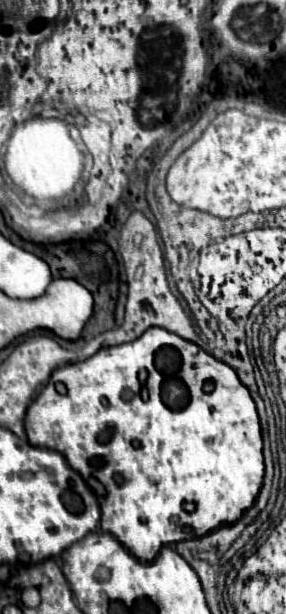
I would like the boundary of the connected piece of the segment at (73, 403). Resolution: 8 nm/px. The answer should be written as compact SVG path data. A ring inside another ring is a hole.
M151 327L131 343L105 347L85 361L53 371L45 389L27 409L25 429L31 445L63 453L73 469L91 471L103 483L107 501L101 505L101 529L117 537L143 563L153 561L165 545L205 537L221 525L239 521L255 503L263 485L261 425L249 389L229 365L161 327ZM139 369L149 371L149 401L141 399L143 385L139 383ZM57 383L65 385L65 395L55 389ZM93 457L105 459L103 469L91 467ZM185 503L195 503L197 509L187 513L183 509ZM187 523L191 523L191 535L185 531Z

